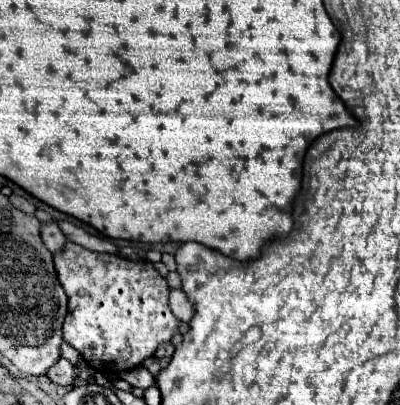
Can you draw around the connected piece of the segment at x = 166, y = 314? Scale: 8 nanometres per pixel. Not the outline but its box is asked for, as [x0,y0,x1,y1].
[54,243,180,375]

